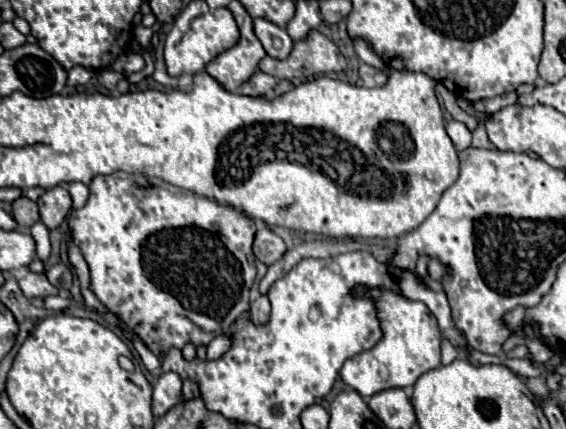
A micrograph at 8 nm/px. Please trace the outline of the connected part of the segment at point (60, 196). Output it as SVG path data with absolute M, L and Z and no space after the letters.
M56 186L44 192L44 196L38 200L38 208L40 208L40 220L46 224L48 230L52 230L66 220L68 212L72 210L72 198L64 188Z

